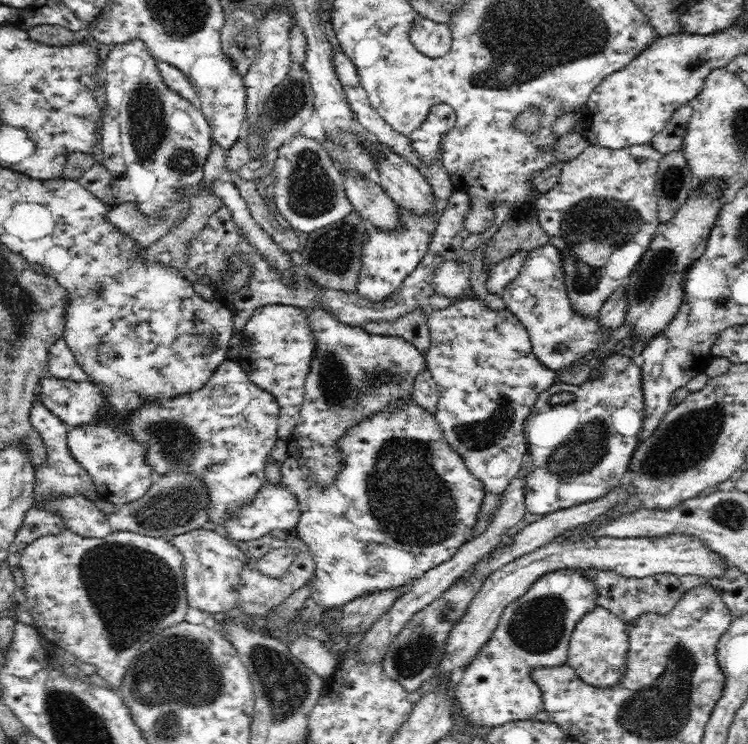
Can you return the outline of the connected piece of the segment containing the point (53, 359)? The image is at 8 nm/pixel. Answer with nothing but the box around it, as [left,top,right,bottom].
[49,336,88,382]

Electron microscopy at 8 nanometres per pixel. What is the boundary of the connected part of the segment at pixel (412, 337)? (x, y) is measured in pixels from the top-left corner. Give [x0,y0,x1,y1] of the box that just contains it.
[361,306,430,354]

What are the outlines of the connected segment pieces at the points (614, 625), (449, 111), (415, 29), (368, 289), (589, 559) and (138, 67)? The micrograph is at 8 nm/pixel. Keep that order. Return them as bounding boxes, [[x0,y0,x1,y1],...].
[[567,607,629,687],[409,104,457,165],[410,16,452,60],[357,208,438,302],[436,534,728,678],[101,39,212,216]]

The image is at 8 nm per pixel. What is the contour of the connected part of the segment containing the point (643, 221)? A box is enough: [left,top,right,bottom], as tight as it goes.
[532,143,662,318]

